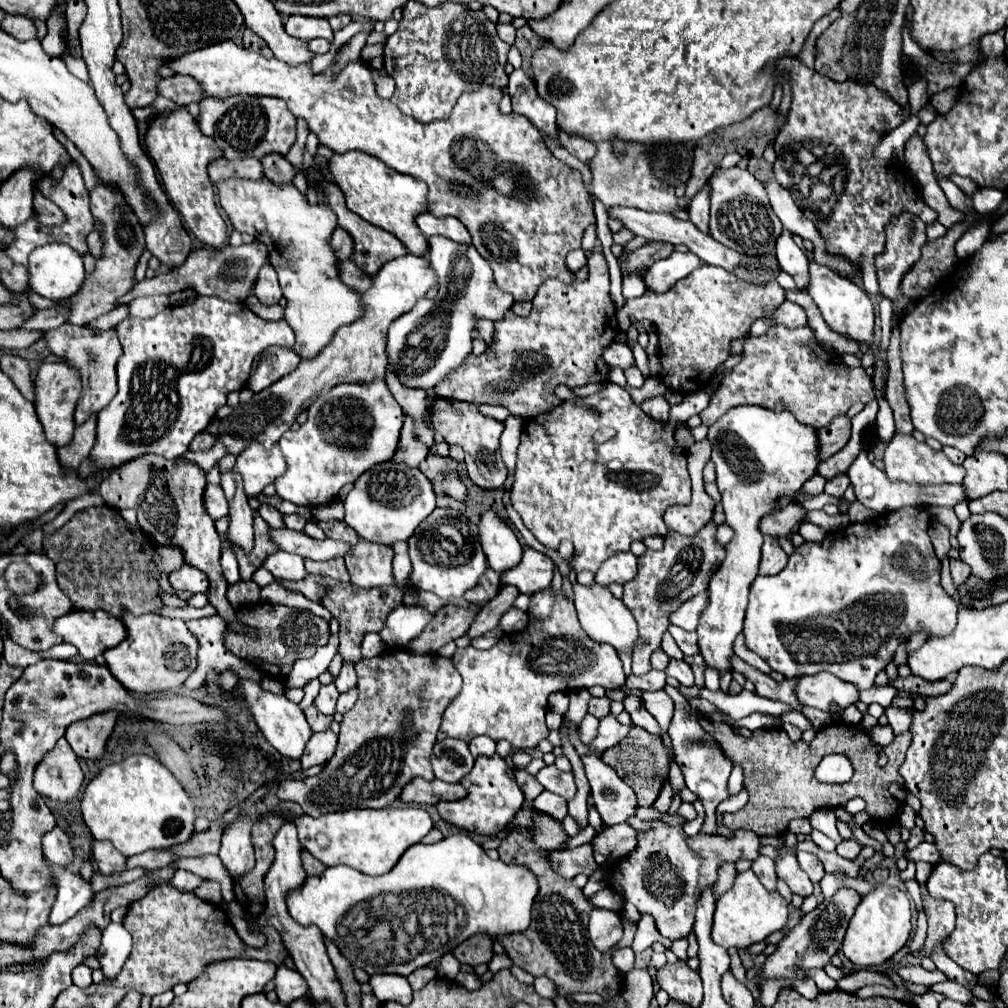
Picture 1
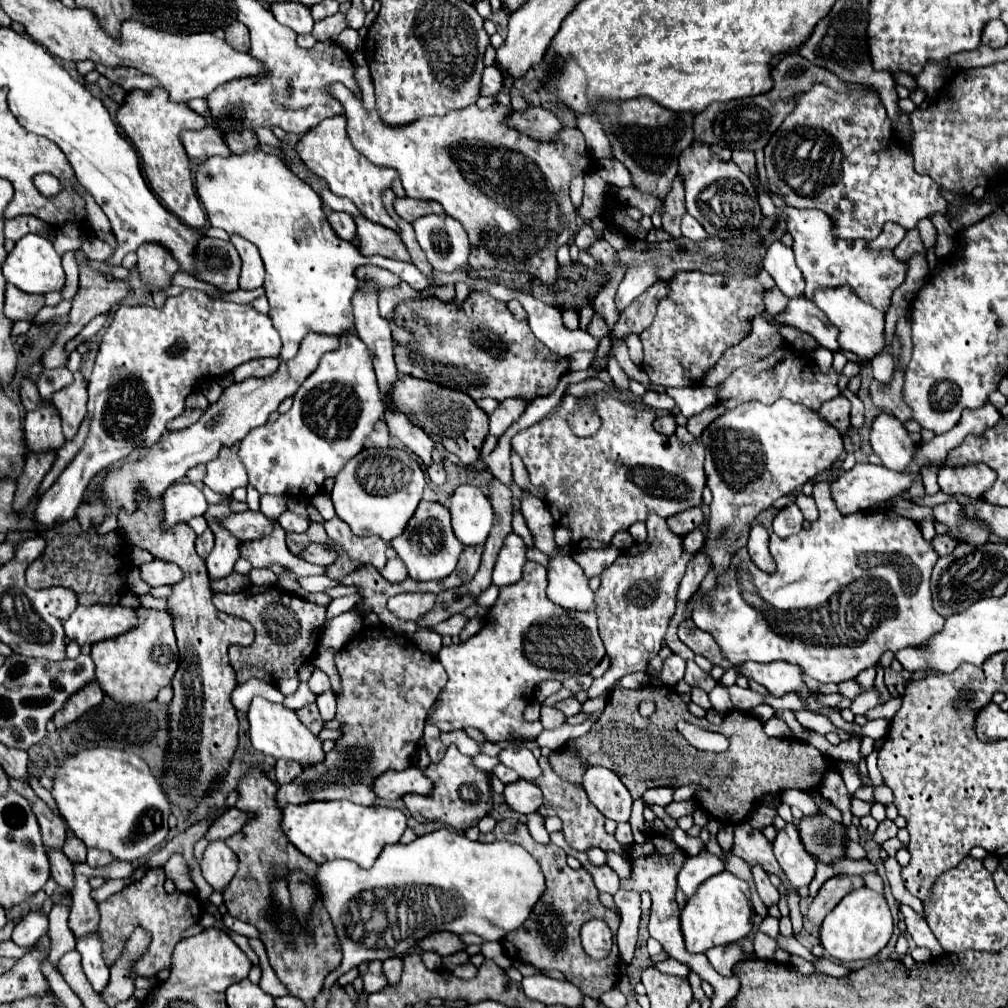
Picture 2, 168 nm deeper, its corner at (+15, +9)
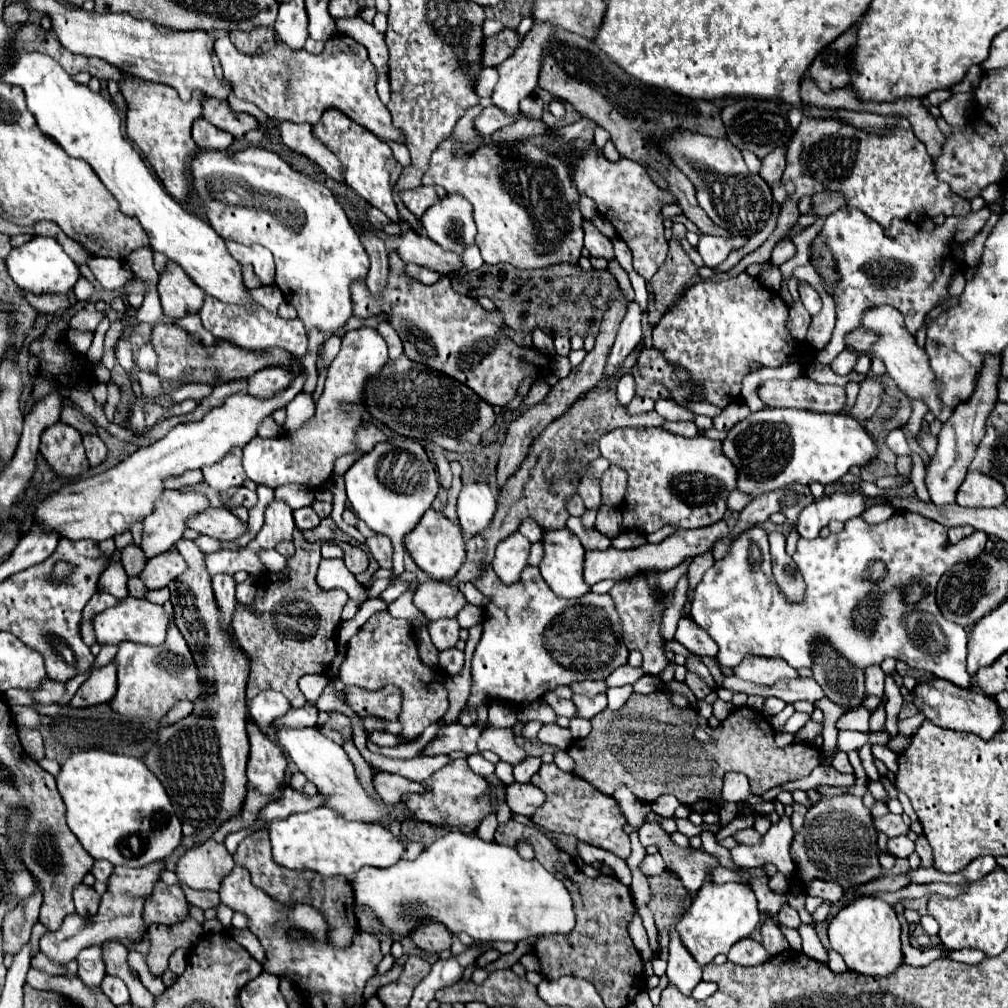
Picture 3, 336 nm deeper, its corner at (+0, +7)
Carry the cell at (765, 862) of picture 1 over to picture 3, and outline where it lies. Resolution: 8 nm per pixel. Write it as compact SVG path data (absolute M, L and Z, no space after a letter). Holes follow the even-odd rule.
M789 903L781 907L781 911L777 913L777 919L779 919L779 923L783 923L783 925L787 925L787 927L795 927L795 929L797 929L799 923L801 923L797 911L795 911Z

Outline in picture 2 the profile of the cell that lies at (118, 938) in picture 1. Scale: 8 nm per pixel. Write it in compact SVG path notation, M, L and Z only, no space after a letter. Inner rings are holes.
M98 933L76 941L76 949L82 955L82 967L96 993L104 993L110 979L110 969L102 959L102 939Z

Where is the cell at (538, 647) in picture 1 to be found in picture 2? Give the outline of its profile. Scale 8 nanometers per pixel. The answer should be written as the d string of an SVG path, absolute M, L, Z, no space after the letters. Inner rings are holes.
M528 561L524 565L524 577L520 583L500 587L500 595L496 603L490 607L484 617L482 629L464 643L442 647L438 653L438 661L444 665L448 683L442 691L440 707L428 717L428 723L436 725L440 731L456 731L464 727L474 727L486 735L488 741L500 743L510 739L510 731L516 731L522 737L536 737L542 731L540 721L526 723L522 713L526 705L532 701L536 685L544 679L564 681L572 675L590 673L604 657L604 645L598 635L596 613L584 611L568 611L564 607L556 607L546 597L546 567Z

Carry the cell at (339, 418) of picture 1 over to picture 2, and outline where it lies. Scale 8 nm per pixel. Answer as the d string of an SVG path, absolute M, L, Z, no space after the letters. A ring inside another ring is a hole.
M356 333L344 335L340 339L340 347L336 351L328 351L316 371L300 385L294 395L294 405L288 413L280 415L276 423L266 423L264 427L252 429L246 439L240 443L238 457L248 471L248 483L260 493L270 495L308 495L314 497L320 493L326 477L336 477L338 471L364 449L364 439L372 431L374 423L382 417L384 403L380 397L380 389L376 383L372 355L368 355L368 347L360 343Z

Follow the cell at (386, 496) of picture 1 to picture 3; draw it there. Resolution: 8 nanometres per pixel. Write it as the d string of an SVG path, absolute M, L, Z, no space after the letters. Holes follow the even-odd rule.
M385 441L375 449L359 457L353 467L345 473L347 499L359 519L367 523L375 533L387 535L393 541L393 575L403 573L403 537L411 533L421 521L423 513L431 507L439 491L439 481L427 451L417 441Z

